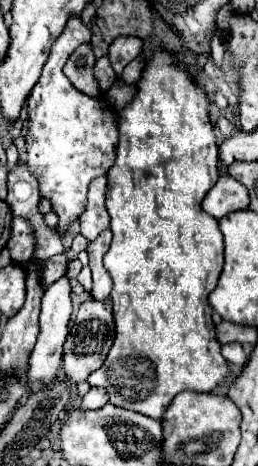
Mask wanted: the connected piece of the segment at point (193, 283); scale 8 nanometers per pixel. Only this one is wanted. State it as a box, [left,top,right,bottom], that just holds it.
[88,51,230,421]

